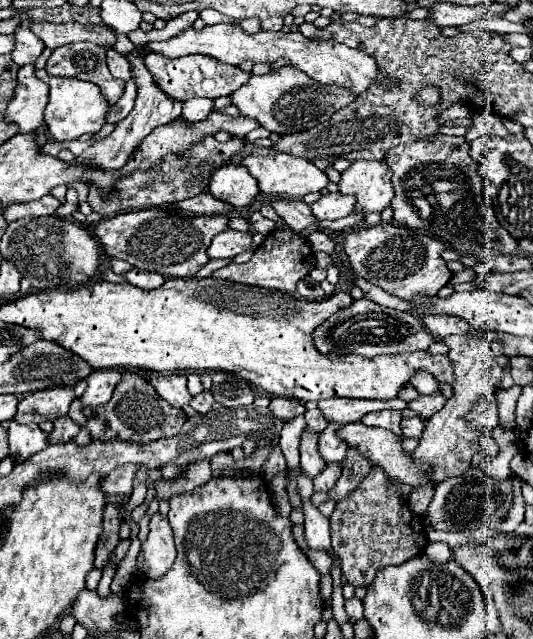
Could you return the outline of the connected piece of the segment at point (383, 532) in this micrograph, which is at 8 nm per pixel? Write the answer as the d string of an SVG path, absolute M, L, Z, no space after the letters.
M372 468L370 474L358 484L358 488L336 504L329 521L333 552L340 556L342 574L354 586L368 586L374 580L378 570L390 564L402 564L418 556L426 546L426 532L424 532L422 518L410 510L408 502L400 496L396 486L392 486L392 482L386 478L386 474L380 468Z

